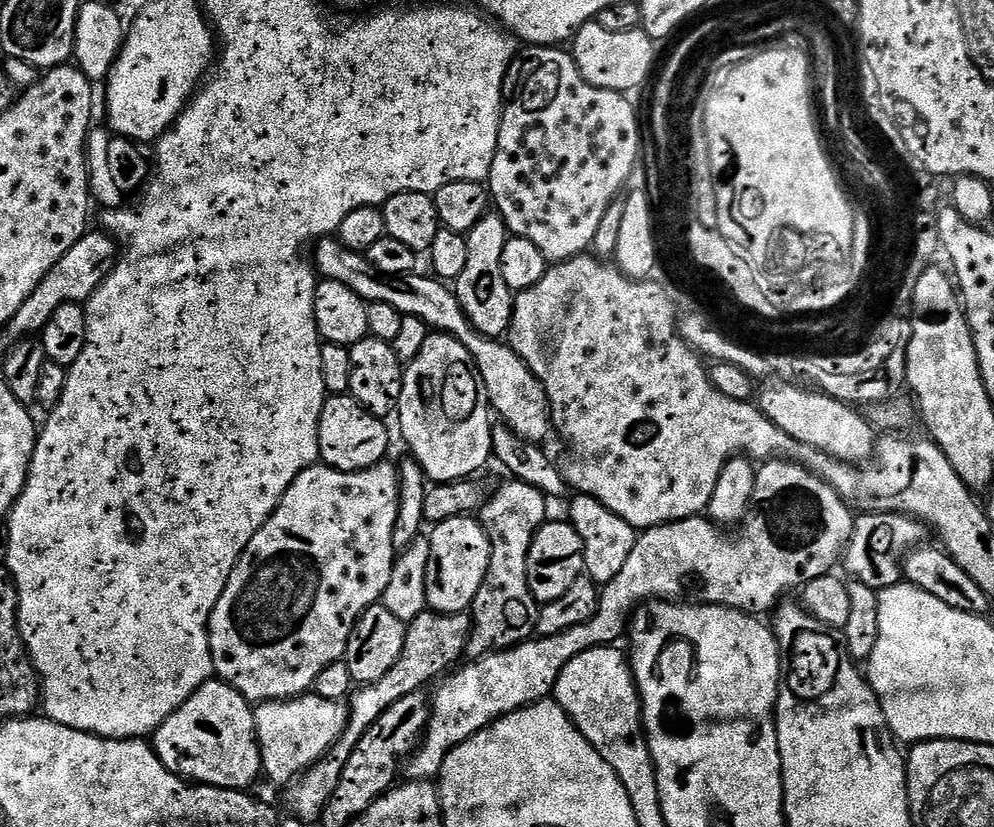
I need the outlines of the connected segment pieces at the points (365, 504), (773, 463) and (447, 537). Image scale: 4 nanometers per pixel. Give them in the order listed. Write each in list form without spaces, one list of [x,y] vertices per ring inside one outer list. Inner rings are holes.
[[[381,462],[361,472],[340,472],[337,468],[313,466],[308,468],[286,490],[286,494],[278,502],[274,514],[250,538],[246,550],[238,558],[230,578],[226,582],[226,590],[222,590],[222,598],[214,606],[208,623],[208,637],[212,661],[216,667],[215,675],[225,680],[238,694],[245,696],[253,705],[264,704],[268,700],[293,700],[295,696],[305,695],[315,685],[318,674],[330,666],[330,662],[344,659],[350,634],[358,622],[358,618],[371,604],[381,603],[386,586],[390,582],[392,567],[397,558],[394,550],[394,522],[398,518],[400,505],[400,474],[395,463]]]
[[[773,458],[759,465],[752,502],[754,506],[748,509],[747,516],[735,529],[737,532],[733,540],[724,533],[727,531],[721,525],[703,515],[643,529],[637,535],[634,550],[630,550],[630,558],[626,558],[622,571],[601,587],[600,605],[590,622],[570,626],[570,630],[562,630],[562,634],[536,636],[501,652],[475,657],[468,662],[470,664],[465,663],[445,675],[435,685],[436,693],[431,693],[432,713],[428,728],[424,731],[420,747],[403,765],[403,775],[408,780],[435,781],[446,758],[462,742],[486,730],[494,721],[501,720],[514,710],[549,699],[556,691],[558,674],[562,674],[566,662],[578,658],[578,654],[591,648],[607,648],[620,642],[616,640],[623,636],[625,639],[636,609],[649,600],[717,604],[749,614],[771,613],[787,597],[784,595],[791,588],[799,589],[814,578],[829,575],[835,569],[832,568],[835,564],[837,567],[852,537],[854,512],[836,493],[834,486],[830,486],[821,476],[791,458]]]
[[[475,515],[455,516],[431,529],[430,566],[426,572],[426,602],[433,612],[468,612],[490,566],[490,538]]]

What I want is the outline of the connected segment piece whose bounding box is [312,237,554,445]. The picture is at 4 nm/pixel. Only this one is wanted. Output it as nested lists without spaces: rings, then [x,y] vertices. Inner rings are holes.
[[[333,237],[321,239],[315,248],[312,260],[317,273],[323,279],[342,282],[342,286],[350,286],[354,294],[358,294],[369,304],[386,302],[386,306],[394,306],[394,310],[398,310],[402,315],[416,316],[426,322],[429,329],[446,332],[458,342],[462,342],[462,346],[466,346],[466,350],[470,350],[476,360],[476,370],[480,374],[482,390],[488,396],[491,411],[503,423],[508,424],[510,430],[517,432],[523,440],[531,440],[539,445],[545,443],[544,439],[548,435],[553,435],[552,413],[548,410],[548,399],[538,378],[534,378],[526,362],[522,362],[520,355],[512,349],[511,343],[500,338],[484,336],[471,324],[458,302],[455,291],[445,281],[437,280],[432,274],[388,276],[378,271],[368,261],[365,253],[350,250]]]

